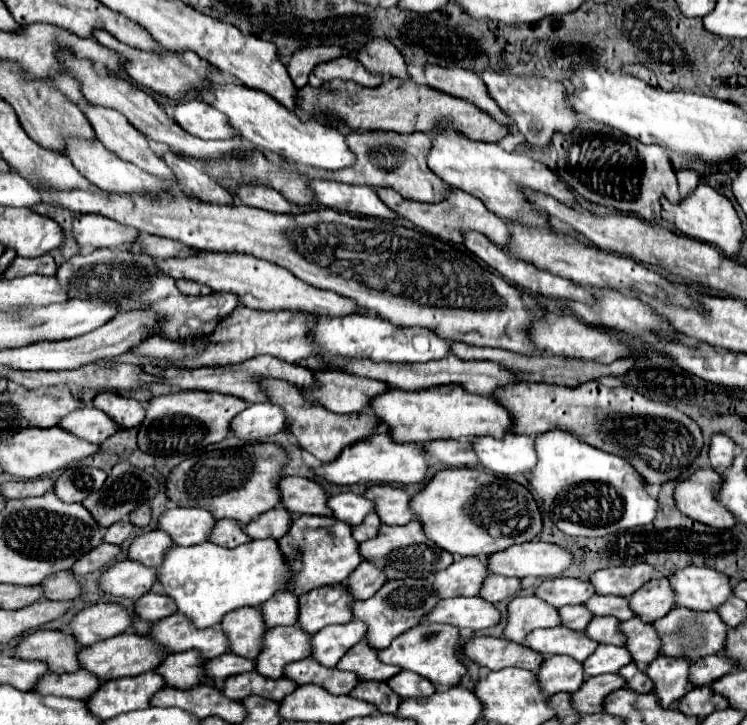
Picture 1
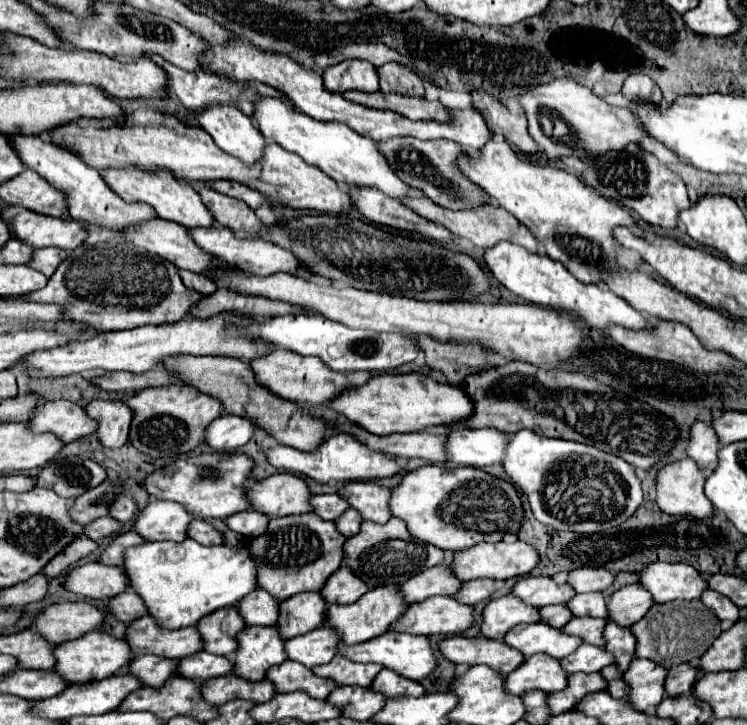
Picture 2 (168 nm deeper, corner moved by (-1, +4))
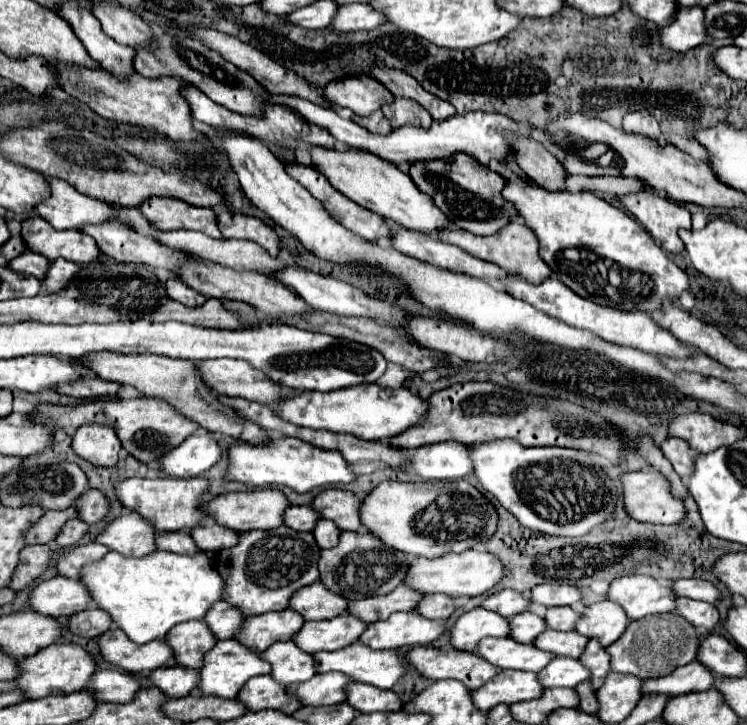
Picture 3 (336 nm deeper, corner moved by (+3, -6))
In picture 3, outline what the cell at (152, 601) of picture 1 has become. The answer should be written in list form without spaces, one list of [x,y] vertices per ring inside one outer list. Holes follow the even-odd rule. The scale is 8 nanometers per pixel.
[[[87,608],[69,620],[69,628],[85,638],[97,638],[111,628],[111,616],[101,608]]]

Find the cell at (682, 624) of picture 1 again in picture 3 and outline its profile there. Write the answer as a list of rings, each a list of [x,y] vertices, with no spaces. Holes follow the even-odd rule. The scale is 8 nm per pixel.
[[[669,612],[633,620],[625,634],[613,646],[607,646],[607,650],[613,658],[613,672],[625,672],[647,680],[667,676],[679,666],[693,662],[697,658],[701,640],[703,634],[695,626],[691,626],[679,612]]]

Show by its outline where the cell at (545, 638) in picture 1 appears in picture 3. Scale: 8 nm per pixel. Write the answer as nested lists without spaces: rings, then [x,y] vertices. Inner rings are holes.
[[[485,638],[477,654],[503,670],[513,668],[531,672],[541,672],[555,658],[551,652],[539,650],[533,644],[521,644],[513,638]]]

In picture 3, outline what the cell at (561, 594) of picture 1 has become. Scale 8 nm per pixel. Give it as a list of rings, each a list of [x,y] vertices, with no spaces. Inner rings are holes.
[[[501,590],[497,594],[491,594],[481,606],[487,610],[493,610],[493,612],[499,612],[507,620],[511,620],[513,616],[529,610],[531,598],[527,594],[517,592],[517,590]]]

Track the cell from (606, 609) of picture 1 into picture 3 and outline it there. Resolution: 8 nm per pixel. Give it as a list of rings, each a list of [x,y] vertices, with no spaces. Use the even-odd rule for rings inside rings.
[[[555,606],[547,610],[545,622],[549,622],[549,628],[553,630],[575,630],[575,624],[579,618],[581,614],[571,606]]]

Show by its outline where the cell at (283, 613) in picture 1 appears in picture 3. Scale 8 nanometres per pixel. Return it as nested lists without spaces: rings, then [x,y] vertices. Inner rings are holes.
[[[221,600],[217,602],[217,606],[213,606],[213,610],[209,610],[209,614],[205,616],[207,626],[213,630],[213,634],[219,640],[225,638],[235,638],[235,634],[239,634],[243,630],[247,616],[233,604]]]

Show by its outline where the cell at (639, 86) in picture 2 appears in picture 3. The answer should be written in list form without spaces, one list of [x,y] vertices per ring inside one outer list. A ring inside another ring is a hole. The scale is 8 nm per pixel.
[[[629,112],[623,118],[623,128],[629,132],[645,134],[649,138],[659,138],[659,124],[657,120],[647,112]]]

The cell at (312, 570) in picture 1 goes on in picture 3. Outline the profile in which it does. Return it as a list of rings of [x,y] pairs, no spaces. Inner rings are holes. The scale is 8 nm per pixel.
[[[283,524],[275,530],[251,530],[251,532],[241,534],[241,542],[237,546],[221,550],[215,556],[215,566],[217,570],[221,570],[225,584],[229,586],[229,590],[225,590],[225,600],[233,602],[233,606],[239,606],[247,616],[255,616],[255,614],[265,614],[273,610],[287,610],[291,596],[299,588],[305,588],[317,582],[319,580],[319,564],[317,564],[319,556],[321,556],[321,548],[317,546],[315,536],[311,532],[297,532]]]

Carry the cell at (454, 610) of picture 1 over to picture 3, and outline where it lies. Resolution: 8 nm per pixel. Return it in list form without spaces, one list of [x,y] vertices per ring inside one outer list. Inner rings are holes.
[[[397,612],[389,620],[373,622],[361,634],[359,642],[375,650],[391,650],[403,646],[425,646],[435,642],[445,632],[445,624],[429,620],[419,612]]]

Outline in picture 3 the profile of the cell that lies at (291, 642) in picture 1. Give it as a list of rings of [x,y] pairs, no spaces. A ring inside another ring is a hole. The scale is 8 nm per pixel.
[[[219,640],[217,646],[213,650],[209,650],[209,654],[205,654],[205,666],[201,668],[201,680],[199,680],[197,692],[221,696],[221,698],[237,698],[237,694],[241,692],[241,688],[247,684],[249,678],[269,674],[269,672],[271,672],[271,664],[267,660],[263,660],[259,652],[247,648],[239,640],[237,642]]]

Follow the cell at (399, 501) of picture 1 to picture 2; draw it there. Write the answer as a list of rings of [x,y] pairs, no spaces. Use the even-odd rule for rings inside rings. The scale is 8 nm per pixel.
[[[347,482],[337,494],[351,504],[357,512],[361,512],[363,520],[371,522],[387,522],[389,516],[389,498],[391,490],[375,484],[375,482]]]

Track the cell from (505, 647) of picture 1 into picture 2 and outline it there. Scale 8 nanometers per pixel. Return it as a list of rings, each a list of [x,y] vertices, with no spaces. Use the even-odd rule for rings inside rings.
[[[483,636],[445,638],[439,642],[439,652],[453,664],[469,664],[469,666],[485,664],[495,672],[501,672],[503,676],[513,672],[521,664],[521,660],[525,660],[521,652],[509,648],[505,642],[489,640]]]

